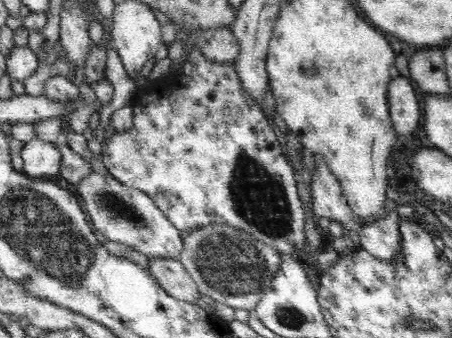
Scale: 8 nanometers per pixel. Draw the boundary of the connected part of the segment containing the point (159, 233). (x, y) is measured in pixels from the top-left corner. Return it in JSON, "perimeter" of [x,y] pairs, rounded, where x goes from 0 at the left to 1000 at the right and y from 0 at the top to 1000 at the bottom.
{"perimeter":[[[204,509],[204,521],[184,527],[168,556],[170,574],[186,589],[199,651],[237,710],[314,746],[332,763],[376,763],[396,769],[405,707],[352,609],[321,568],[283,556],[265,544],[250,521],[226,521]]]}

